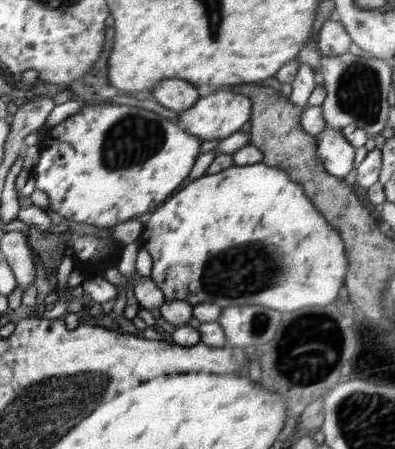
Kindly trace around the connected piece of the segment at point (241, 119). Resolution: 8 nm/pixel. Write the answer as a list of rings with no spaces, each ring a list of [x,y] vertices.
[[[219,89],[213,95],[200,97],[189,109],[177,111],[177,119],[187,133],[200,137],[204,142],[222,140],[233,135],[247,123],[251,112],[252,101],[248,97],[233,93],[231,89]]]

